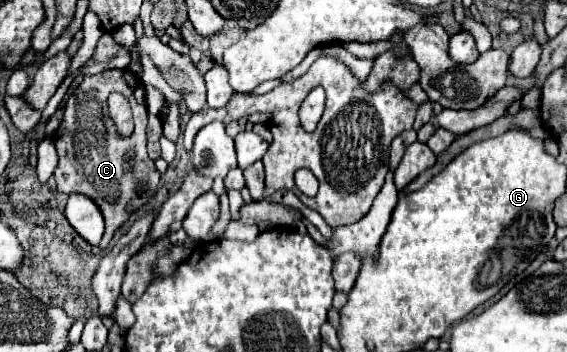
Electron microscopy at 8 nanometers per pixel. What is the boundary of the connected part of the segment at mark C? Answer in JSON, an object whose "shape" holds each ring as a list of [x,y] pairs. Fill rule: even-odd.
{"shape":[[[108,70],[96,76],[84,76],[66,102],[64,122],[54,134],[54,144],[60,158],[54,170],[56,188],[64,194],[80,192],[98,202],[106,220],[106,232],[100,240],[100,248],[106,248],[116,228],[126,222],[128,216],[146,202],[146,198],[150,198],[152,188],[158,186],[160,180],[154,160],[146,154],[146,102],[142,80],[130,70]],[[112,92],[126,96],[132,106],[136,128],[130,138],[120,138],[108,116],[106,98]],[[130,152],[132,158],[126,160]],[[140,186],[144,186],[146,192],[138,194]]]}

